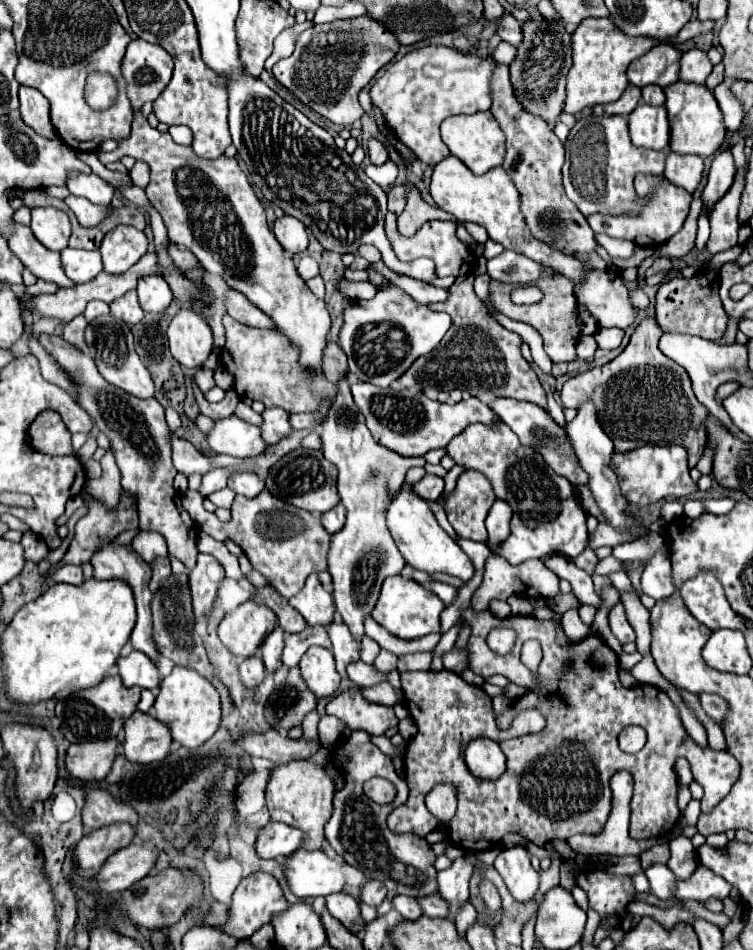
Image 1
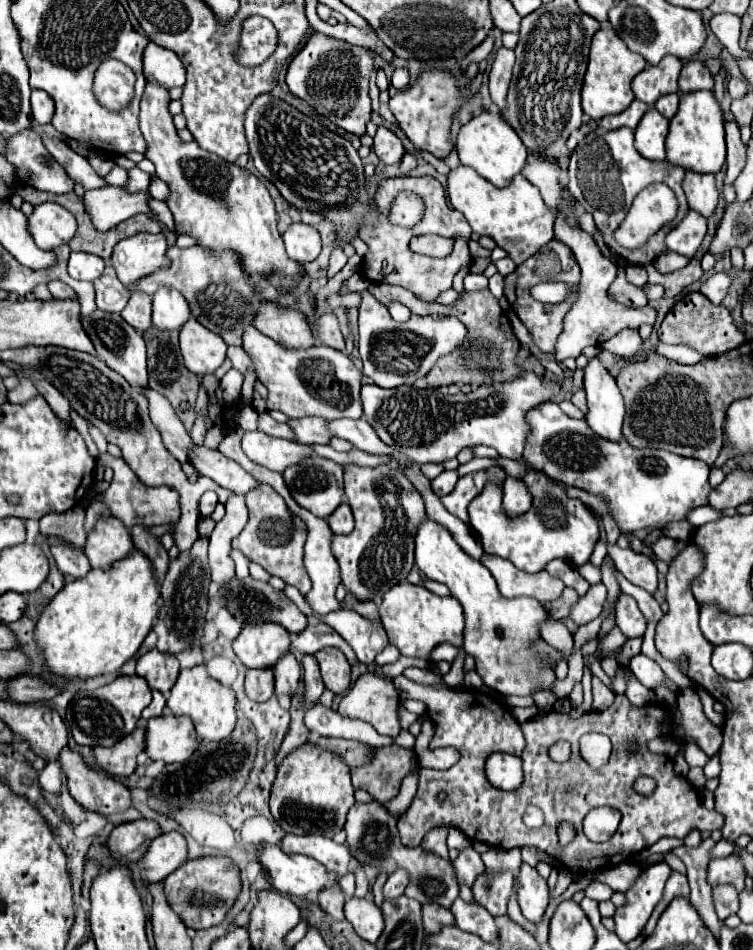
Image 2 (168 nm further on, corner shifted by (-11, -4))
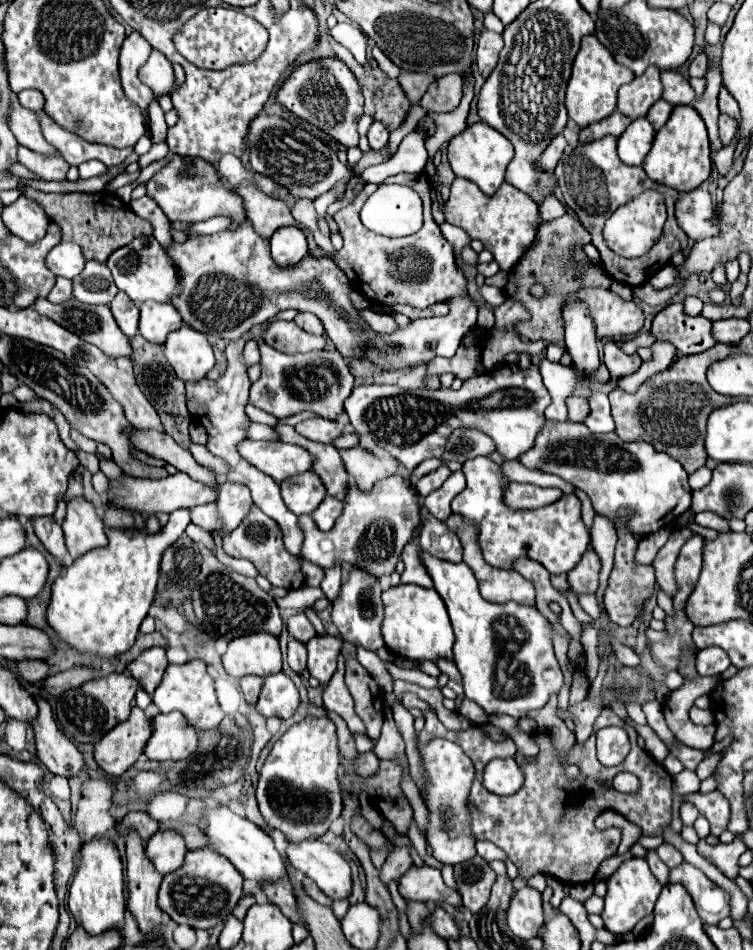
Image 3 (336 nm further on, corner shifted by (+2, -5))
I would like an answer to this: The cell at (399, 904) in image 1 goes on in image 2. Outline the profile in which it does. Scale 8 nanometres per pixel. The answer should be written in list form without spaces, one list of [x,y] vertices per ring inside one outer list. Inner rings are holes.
[[[425,903],[421,907],[421,913],[423,913],[423,927],[427,933],[437,933],[441,925],[453,925],[451,911],[437,903]]]

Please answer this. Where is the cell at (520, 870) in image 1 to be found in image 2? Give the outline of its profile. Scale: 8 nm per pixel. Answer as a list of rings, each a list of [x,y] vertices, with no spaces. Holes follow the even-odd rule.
[[[521,863],[517,879],[517,901],[521,913],[531,923],[539,923],[547,905],[549,905],[549,887],[547,881],[537,873],[535,867]]]

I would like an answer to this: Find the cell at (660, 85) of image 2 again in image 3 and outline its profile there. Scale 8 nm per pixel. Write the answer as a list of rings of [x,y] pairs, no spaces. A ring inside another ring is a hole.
[[[648,68],[644,76],[636,76],[630,84],[624,84],[618,90],[618,110],[630,120],[642,118],[648,114],[650,106],[662,98],[660,72]]]

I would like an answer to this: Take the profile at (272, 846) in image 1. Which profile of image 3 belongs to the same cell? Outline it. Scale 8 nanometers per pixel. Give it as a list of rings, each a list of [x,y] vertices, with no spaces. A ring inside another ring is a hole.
[[[320,840],[292,842],[286,850],[288,860],[296,870],[310,876],[318,888],[334,902],[348,900],[352,894],[350,864],[332,846]]]

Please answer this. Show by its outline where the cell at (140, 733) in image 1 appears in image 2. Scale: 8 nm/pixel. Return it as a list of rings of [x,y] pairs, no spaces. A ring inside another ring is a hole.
[[[153,717],[147,721],[145,731],[145,753],[151,761],[181,763],[187,761],[199,745],[195,727],[191,719],[185,717]]]

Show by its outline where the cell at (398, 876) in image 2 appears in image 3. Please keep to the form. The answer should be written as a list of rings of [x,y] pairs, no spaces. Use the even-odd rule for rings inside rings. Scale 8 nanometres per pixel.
[[[394,846],[392,854],[386,858],[380,876],[384,882],[388,880],[400,880],[400,876],[412,866],[412,856],[410,856],[410,848],[408,846]]]

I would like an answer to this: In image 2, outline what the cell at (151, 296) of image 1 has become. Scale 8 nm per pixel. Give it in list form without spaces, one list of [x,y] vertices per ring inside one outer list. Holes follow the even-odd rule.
[[[161,287],[153,295],[153,323],[165,329],[181,329],[189,319],[189,305],[185,297],[171,287]]]

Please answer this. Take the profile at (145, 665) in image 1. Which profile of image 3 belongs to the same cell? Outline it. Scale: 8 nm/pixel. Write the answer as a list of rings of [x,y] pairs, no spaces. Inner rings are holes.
[[[156,646],[156,648],[144,650],[134,662],[130,662],[130,664],[128,664],[128,670],[130,670],[132,676],[140,682],[140,686],[142,686],[148,694],[152,694],[152,692],[160,686],[166,666],[168,666],[166,650]]]

